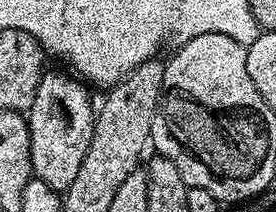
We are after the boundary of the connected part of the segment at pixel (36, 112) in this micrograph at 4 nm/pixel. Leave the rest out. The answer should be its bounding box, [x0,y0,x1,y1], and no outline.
[26,71,97,194]

